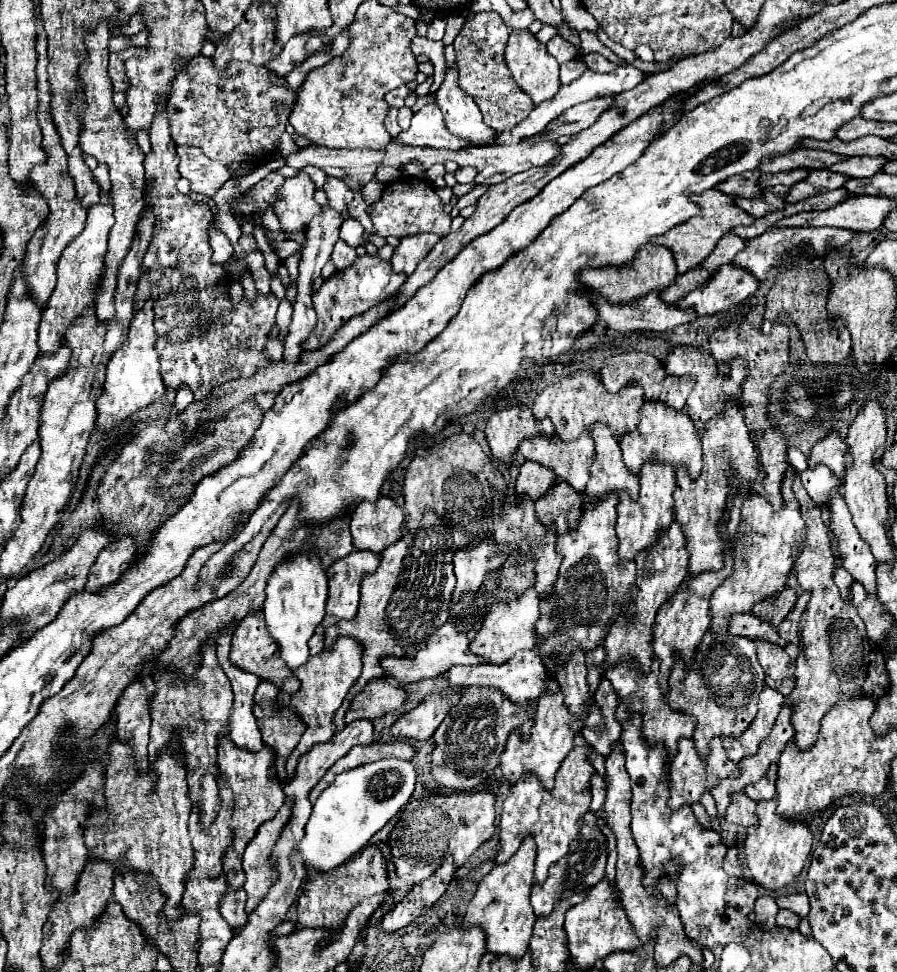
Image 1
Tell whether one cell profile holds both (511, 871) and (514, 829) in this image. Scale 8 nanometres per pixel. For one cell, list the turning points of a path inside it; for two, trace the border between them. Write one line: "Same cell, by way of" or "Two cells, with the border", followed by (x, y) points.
Two cells, with the border (496, 864), (500, 865), (509, 861), (517, 852), (517, 849), (520, 849), (525, 837), (532, 836), (532, 840), (535, 840), (536, 843), (535, 883)

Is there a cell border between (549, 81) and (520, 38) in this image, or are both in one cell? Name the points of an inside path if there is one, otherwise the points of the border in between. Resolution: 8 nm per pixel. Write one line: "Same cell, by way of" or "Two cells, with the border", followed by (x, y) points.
Same cell, by way of (533, 60)

